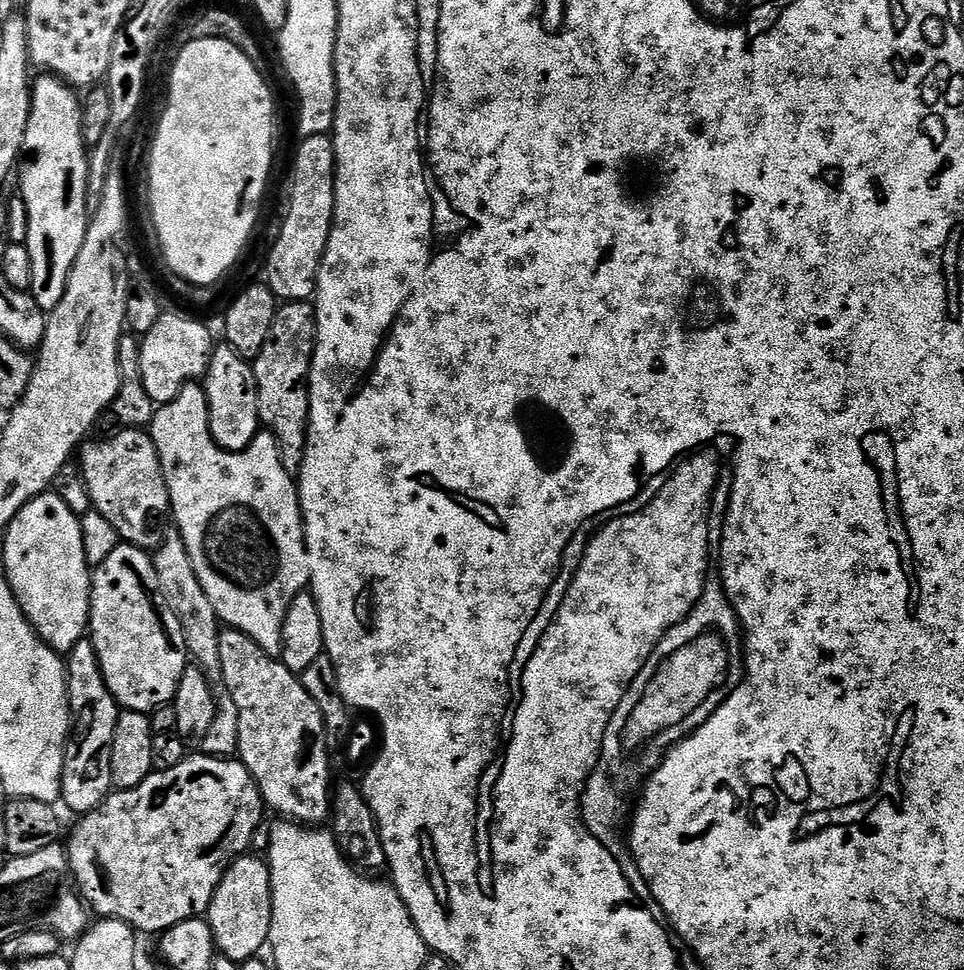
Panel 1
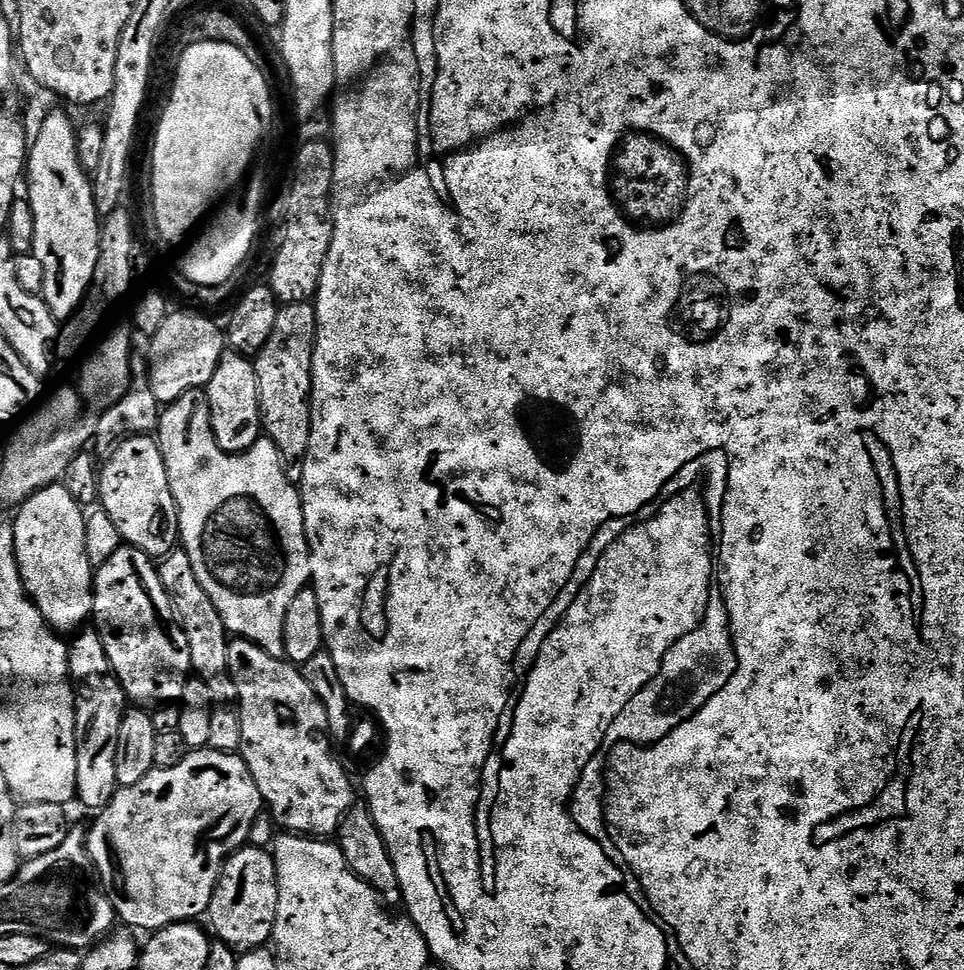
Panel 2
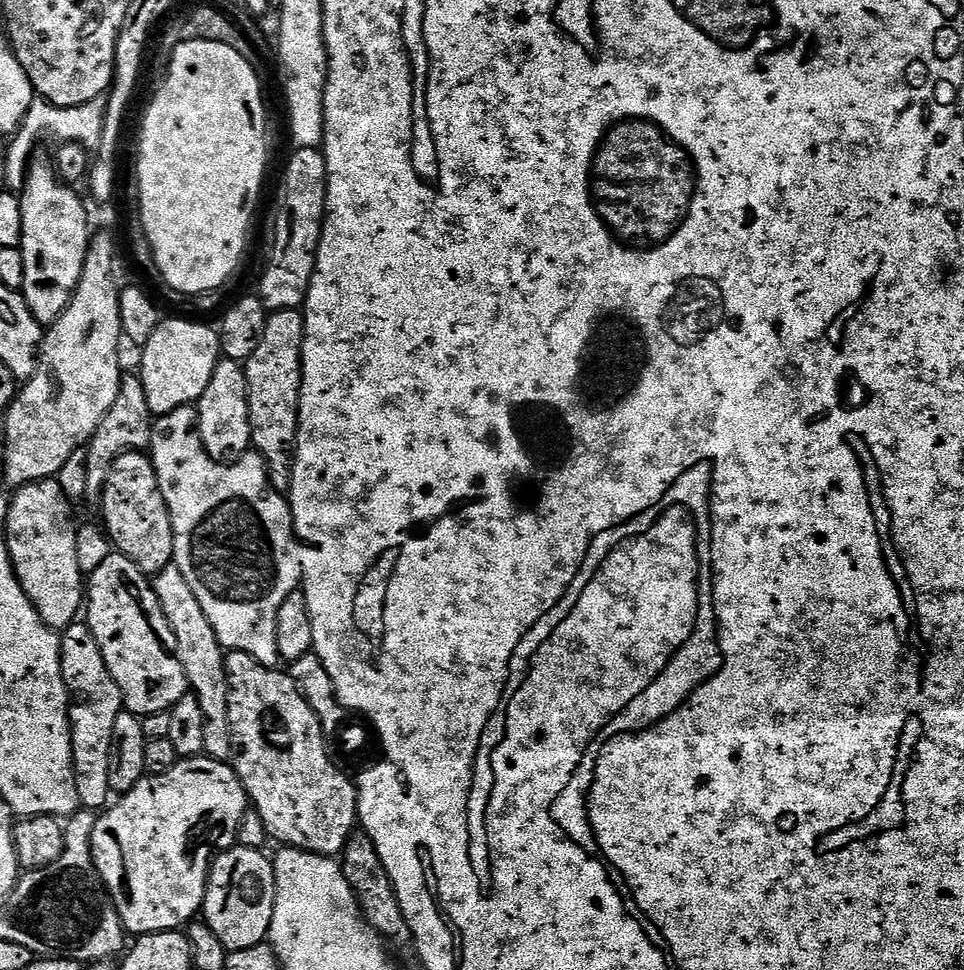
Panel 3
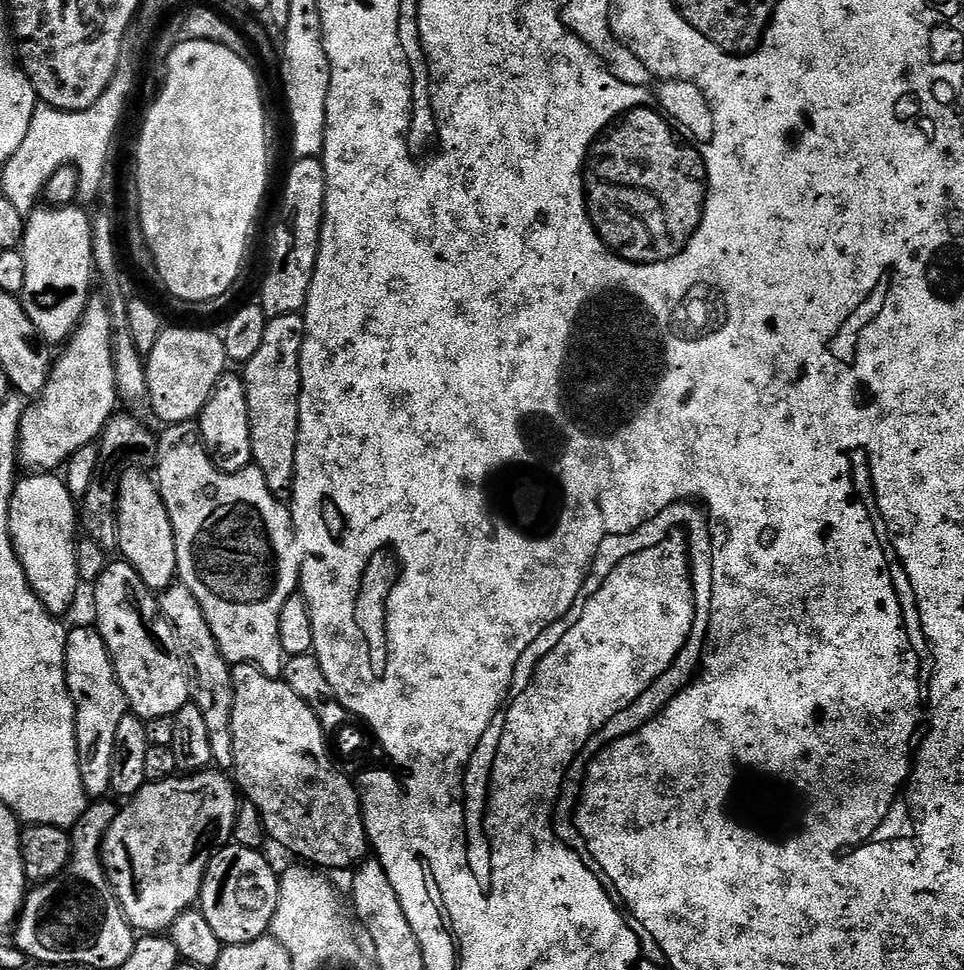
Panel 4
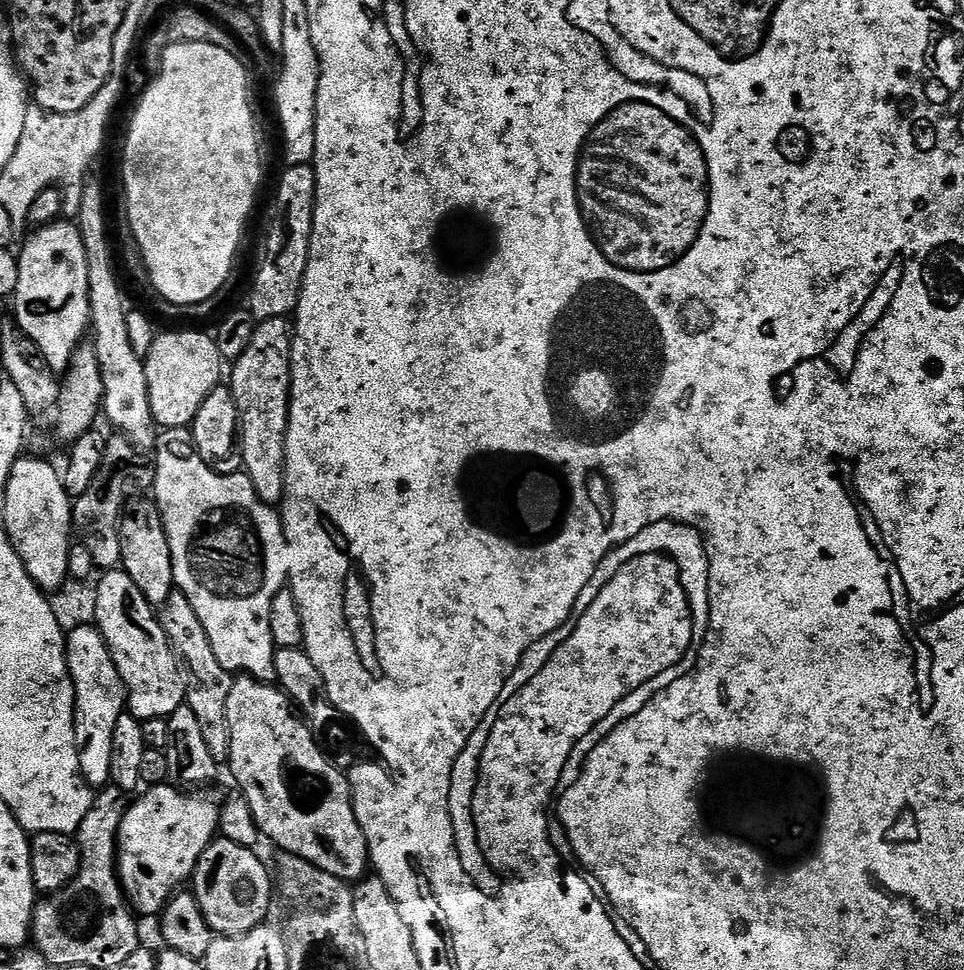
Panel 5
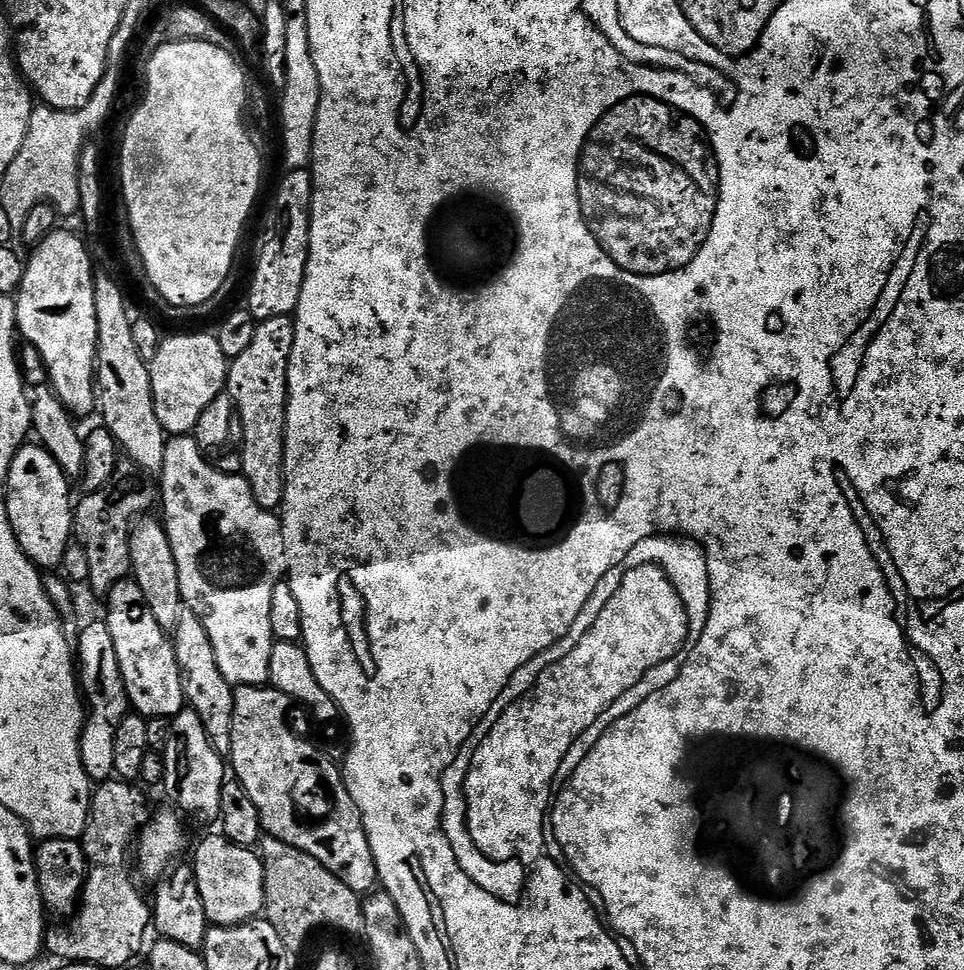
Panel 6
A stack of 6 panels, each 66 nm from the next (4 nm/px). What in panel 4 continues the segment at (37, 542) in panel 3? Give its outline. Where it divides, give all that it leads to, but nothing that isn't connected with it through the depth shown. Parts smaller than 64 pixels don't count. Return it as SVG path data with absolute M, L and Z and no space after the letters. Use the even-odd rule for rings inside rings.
M28 474L28 477L17 479L16 489L10 498L10 534L12 535L12 544L16 548L16 553L20 559L22 570L26 574L26 578L30 582L30 586L34 590L34 594L42 602L42 606L46 606L46 610L53 616L63 617L63 612L72 604L72 599L76 596L76 587L81 587L82 581L78 574L78 566L76 565L76 545L78 543L78 504L73 500L70 490L66 490L63 479L56 474Z

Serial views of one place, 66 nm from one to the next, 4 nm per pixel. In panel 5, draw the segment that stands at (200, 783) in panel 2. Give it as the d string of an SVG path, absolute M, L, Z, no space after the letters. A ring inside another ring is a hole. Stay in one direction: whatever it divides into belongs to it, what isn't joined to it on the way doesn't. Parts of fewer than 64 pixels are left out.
M168 782L149 787L145 791L145 796L137 804L135 801L120 819L116 834L116 871L129 905L141 917L142 915L159 917L168 901L193 879L193 872L199 864L199 859L202 858L203 851L218 836L220 804L212 801L208 796L203 796L200 793L203 791L200 790L185 791L188 792L185 796L179 791L183 792L179 787Z

